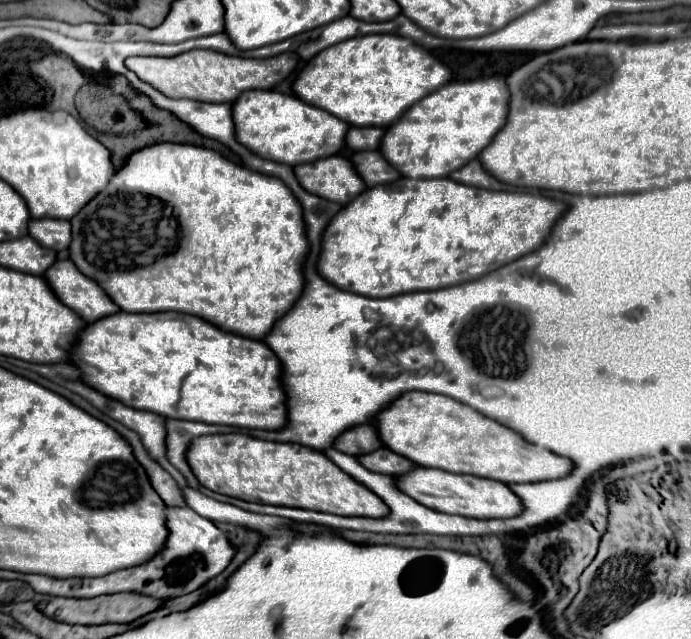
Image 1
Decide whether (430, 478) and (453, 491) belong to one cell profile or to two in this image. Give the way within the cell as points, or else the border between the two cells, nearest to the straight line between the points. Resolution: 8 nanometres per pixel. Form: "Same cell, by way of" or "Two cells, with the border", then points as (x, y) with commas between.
Same cell, by way of (445, 480)

